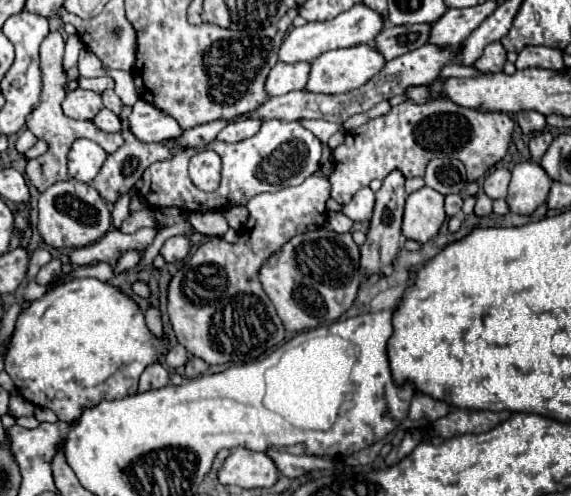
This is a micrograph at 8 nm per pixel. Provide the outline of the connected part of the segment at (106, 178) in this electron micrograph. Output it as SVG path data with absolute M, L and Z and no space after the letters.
M123 106L123 112L121 112L121 122L123 122L123 138L125 138L125 144L115 152L115 154L109 154L101 172L97 174L97 178L93 180L93 186L97 188L97 192L101 194L101 198L105 202L111 202L115 204L123 194L127 194L135 184L137 180L143 176L145 168L149 168L151 164L155 162L163 162L163 160L169 160L171 158L171 150L165 148L163 144L145 144L145 142L139 142L129 130L127 130L127 120L129 116L129 106Z

